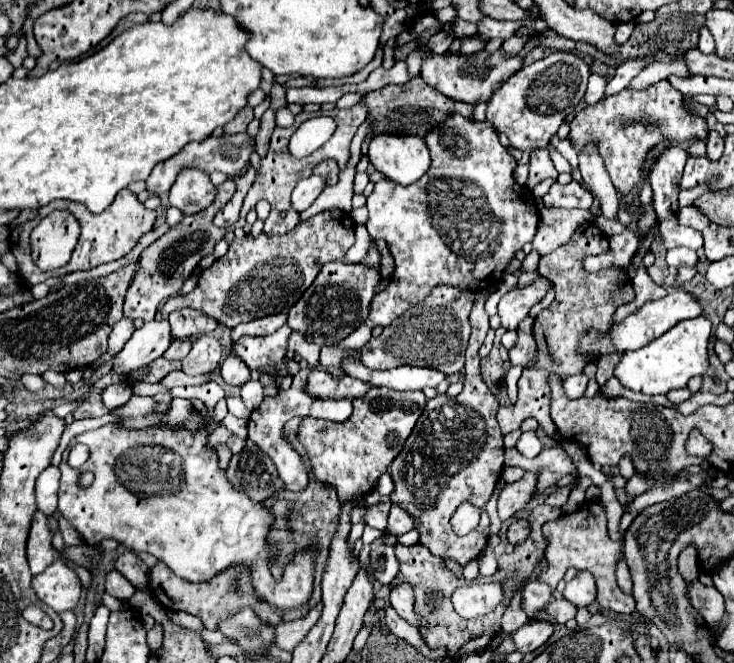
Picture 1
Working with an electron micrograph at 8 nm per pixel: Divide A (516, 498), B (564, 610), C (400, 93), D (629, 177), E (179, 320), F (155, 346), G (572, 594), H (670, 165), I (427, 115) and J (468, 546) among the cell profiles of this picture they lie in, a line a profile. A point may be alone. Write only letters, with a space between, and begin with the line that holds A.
A
B
C I
D
E
F
G
H
J

